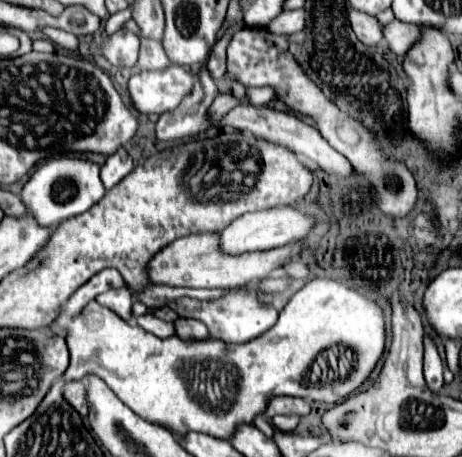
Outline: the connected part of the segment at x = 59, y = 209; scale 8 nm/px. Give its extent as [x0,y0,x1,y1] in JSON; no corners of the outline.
[20,155,106,225]

